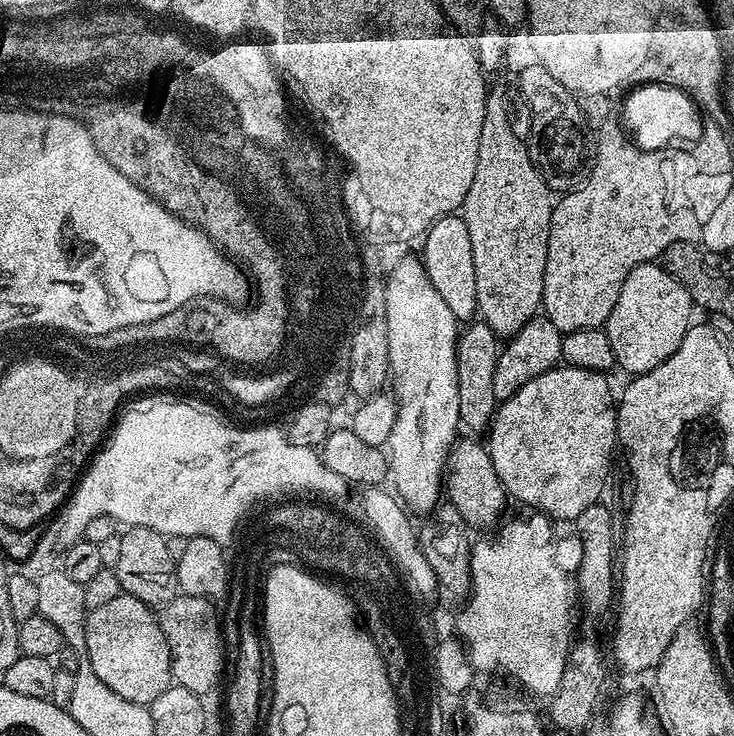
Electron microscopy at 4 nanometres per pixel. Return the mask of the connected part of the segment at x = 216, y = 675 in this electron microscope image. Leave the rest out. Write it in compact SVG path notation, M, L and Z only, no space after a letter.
M177 595L159 613L160 628L168 639L168 649L172 659L172 679L186 690L207 697L220 684L224 672L224 637L222 616L217 605L204 596Z

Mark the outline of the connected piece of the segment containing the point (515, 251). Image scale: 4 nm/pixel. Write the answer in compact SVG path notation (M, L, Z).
M506 80L492 82L489 87L474 179L460 207L473 251L477 311L483 323L488 324L502 340L516 334L543 305L549 226L554 207L554 194L537 170L527 143L514 134L509 94L510 84Z

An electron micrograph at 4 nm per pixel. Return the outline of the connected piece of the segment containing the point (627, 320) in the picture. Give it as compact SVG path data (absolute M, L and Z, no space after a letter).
M659 263L640 264L622 282L622 294L618 294L618 302L614 302L614 310L610 310L610 318L606 325L610 350L614 350L619 371L628 372L629 377L641 376L644 372L654 370L654 366L662 366L678 346L682 346L682 338L686 338L686 330L693 323L692 308L694 301L690 293Z

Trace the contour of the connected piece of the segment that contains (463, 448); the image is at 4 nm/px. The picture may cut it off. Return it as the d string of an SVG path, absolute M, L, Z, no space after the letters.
M464 438L457 439L452 446L452 451L448 454L448 462L446 465L446 496L450 499L451 507L458 510L458 514L462 514L465 524L475 526L481 524L482 527L488 528L484 530L492 530L501 523L502 517L500 515L504 512L504 503L509 503L510 497L505 492L502 482L498 478L498 474L494 470L494 462L490 458L487 447L483 443L480 444L479 439L468 438L472 440L464 440Z

